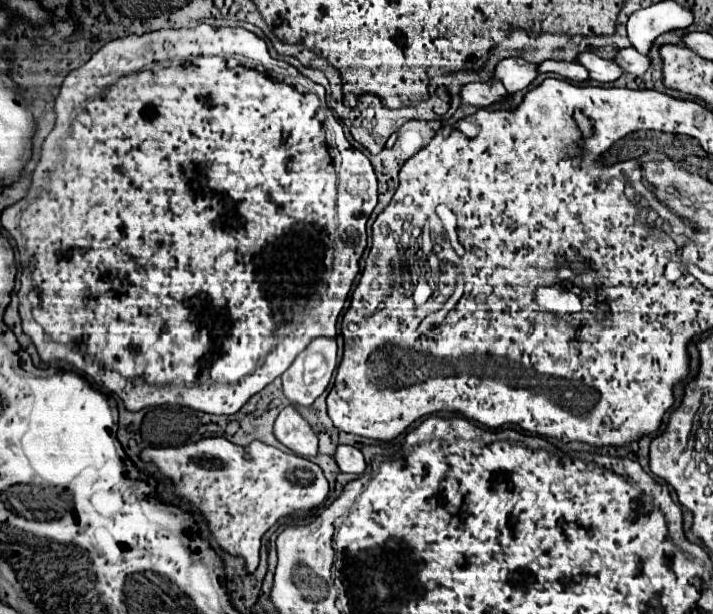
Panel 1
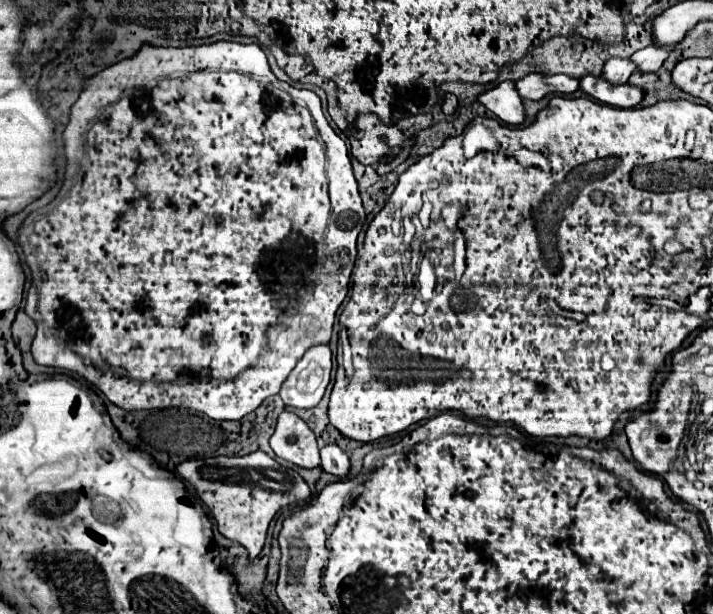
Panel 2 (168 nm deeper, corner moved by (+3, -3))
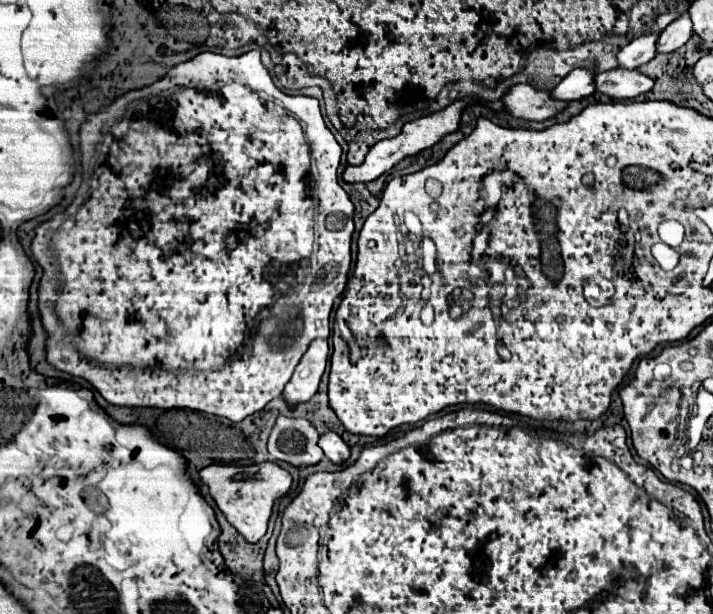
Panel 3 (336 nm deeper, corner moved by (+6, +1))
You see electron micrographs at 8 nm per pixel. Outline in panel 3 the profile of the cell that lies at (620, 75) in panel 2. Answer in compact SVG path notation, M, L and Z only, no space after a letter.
M684 1L680 3L674 11L666 11L662 15L656 17L654 25L640 37L632 39L624 49L618 51L618 61L620 61L620 67L626 67L626 69L638 69L640 65L648 63L650 59L654 59L656 55L656 41L658 41L658 35L664 31L666 25L670 25L680 13L686 13L688 11L688 5L690 1Z

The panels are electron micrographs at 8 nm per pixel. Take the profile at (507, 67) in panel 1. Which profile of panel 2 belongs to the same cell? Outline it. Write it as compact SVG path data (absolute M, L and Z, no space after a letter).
M527 73L519 81L515 81L515 89L523 99L541 99L547 93L573 93L579 87L579 79L569 75L541 75L541 73Z

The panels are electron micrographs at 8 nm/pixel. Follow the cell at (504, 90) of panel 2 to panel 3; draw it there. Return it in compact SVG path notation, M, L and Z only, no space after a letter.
M514 85L502 97L502 103L510 115L532 121L552 119L568 105L564 101L554 99L548 89L538 89L534 85Z

